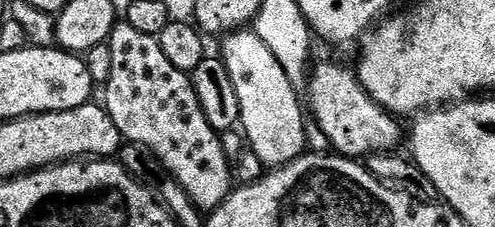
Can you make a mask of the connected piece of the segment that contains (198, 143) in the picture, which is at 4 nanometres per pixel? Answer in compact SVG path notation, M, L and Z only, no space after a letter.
M124 20L114 26L107 44L111 48L111 80L103 83L103 105L122 139L147 147L161 161L161 170L181 185L199 209L216 210L235 186L231 158L225 155L222 135L211 128L199 104L192 77L163 56L156 38L135 32Z

